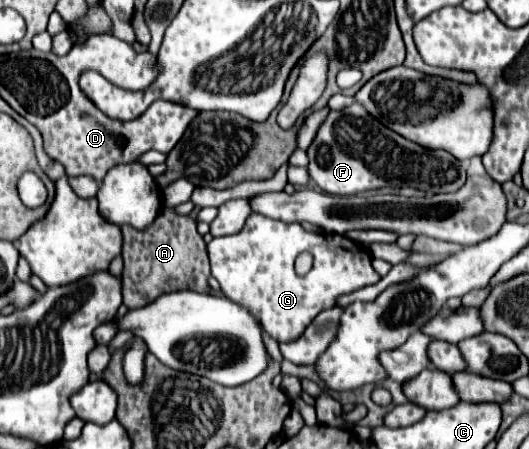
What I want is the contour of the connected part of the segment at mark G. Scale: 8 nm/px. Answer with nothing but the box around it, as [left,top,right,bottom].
[207,214,381,342]

